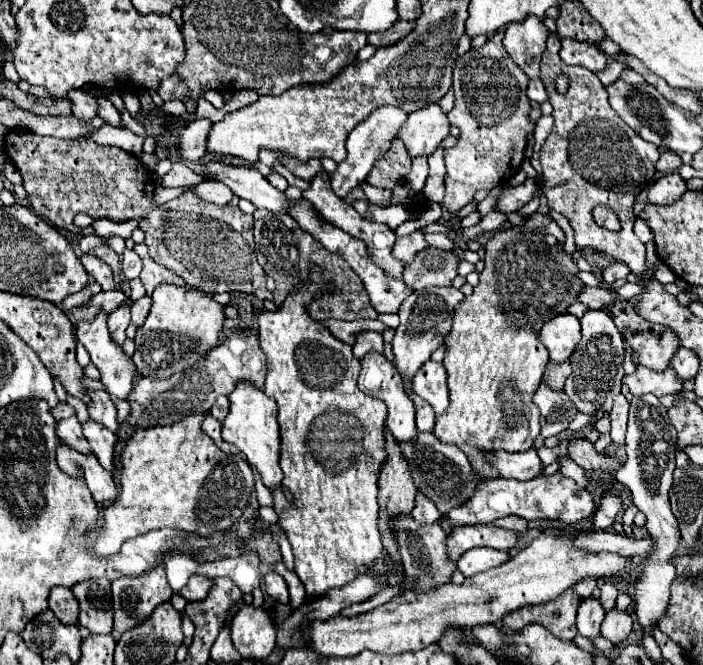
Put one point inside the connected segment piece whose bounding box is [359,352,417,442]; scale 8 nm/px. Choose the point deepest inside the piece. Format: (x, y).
(379, 378)

